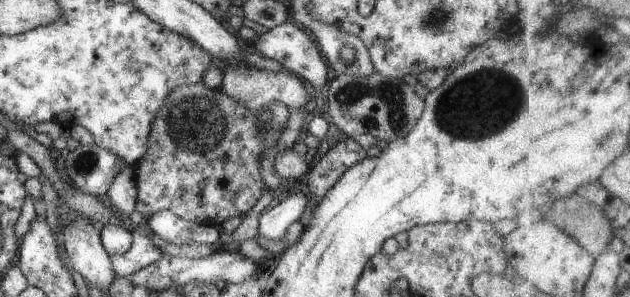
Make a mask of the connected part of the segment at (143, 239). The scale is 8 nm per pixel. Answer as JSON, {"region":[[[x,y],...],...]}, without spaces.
{"region":[[[145,222],[133,225],[132,229],[133,244],[131,248],[121,256],[109,254],[115,276],[126,279],[145,266],[159,262],[164,256],[163,252],[151,242],[151,232]]]}

